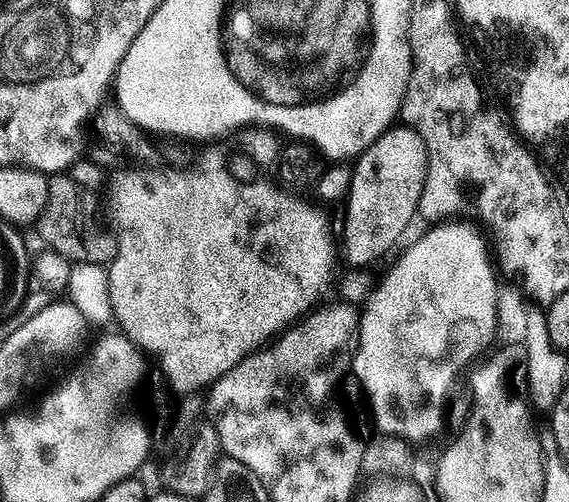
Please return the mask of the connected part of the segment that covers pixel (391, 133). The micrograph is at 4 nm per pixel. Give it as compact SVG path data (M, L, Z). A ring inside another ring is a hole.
M405 124L391 126L363 154L358 155L352 166L350 193L344 199L346 219L342 222L342 238L340 234L340 254L346 257L347 267L370 268L373 262L380 261L401 240L402 233L418 214L427 165L424 140Z

